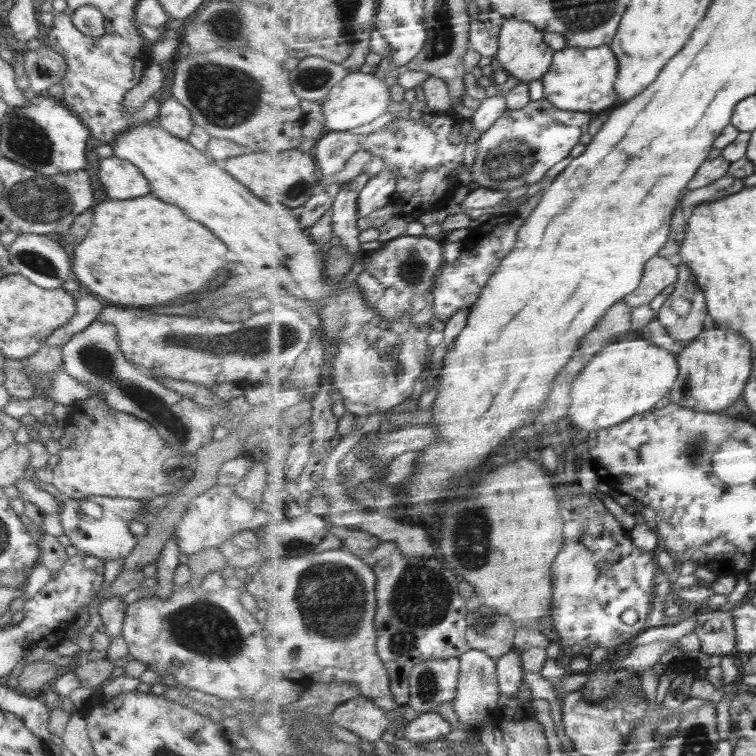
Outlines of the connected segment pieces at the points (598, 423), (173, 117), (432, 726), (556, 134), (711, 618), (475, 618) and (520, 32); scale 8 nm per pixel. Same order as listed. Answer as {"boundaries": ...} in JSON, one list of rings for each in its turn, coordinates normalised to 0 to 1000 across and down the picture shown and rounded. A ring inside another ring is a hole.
{"boundaries":[[[[852,444],[833,450],[829,446],[804,458],[771,489],[757,517],[757,537],[751,554],[776,575],[782,570],[833,556],[837,550],[861,544],[888,519],[898,501],[898,471],[865,456]]],[[[225,128],[210,138],[210,152],[205,161],[228,180],[246,187],[257,164],[251,147],[230,128]]],[[[577,942],[557,946],[536,966],[534,975],[548,983],[566,983],[601,967],[598,958]]],[[[720,128],[688,146],[672,144],[653,167],[636,179],[624,222],[624,238],[634,247],[673,254],[690,246],[712,243],[735,217],[749,212],[757,198],[780,175],[780,164],[791,151],[757,148],[738,143]]],[[[954,804],[948,808],[937,810],[923,815],[922,840],[927,845],[929,860],[937,865],[946,866],[979,866],[976,857],[976,845],[974,844],[974,819],[968,806]]],[[[642,799],[622,810],[619,820],[618,843],[626,858],[639,860],[655,872],[683,860],[680,847],[685,831],[676,815],[661,812]]],[[[672,25],[664,33],[663,62],[656,77],[665,90],[688,107],[717,106],[729,94],[735,66],[724,57],[721,41],[696,26]]]]}

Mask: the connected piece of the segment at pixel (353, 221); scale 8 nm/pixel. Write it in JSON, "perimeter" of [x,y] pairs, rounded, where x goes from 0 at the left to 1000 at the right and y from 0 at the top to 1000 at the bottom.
{"perimeter":[[[464,239],[454,242],[454,250],[438,279],[442,311],[450,315],[450,324],[458,325],[463,336],[474,336],[479,329],[479,304],[474,302],[474,263],[478,255],[464,249]]]}

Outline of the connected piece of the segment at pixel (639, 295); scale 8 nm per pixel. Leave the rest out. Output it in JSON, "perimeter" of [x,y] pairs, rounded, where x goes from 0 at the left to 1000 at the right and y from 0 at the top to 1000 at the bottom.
{"perimeter":[[[876,337],[866,339],[856,351],[849,377],[825,398],[837,406],[849,405],[849,402],[860,403],[881,381],[897,374],[898,364],[899,353],[894,343]]]}

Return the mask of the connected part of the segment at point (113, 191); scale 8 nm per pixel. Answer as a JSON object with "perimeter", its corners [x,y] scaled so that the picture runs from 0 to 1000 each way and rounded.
{"perimeter":[[[148,204],[148,209],[132,212],[132,241],[140,249],[140,257],[151,265],[171,265],[193,259],[200,254],[193,234],[169,212],[156,209]]]}

